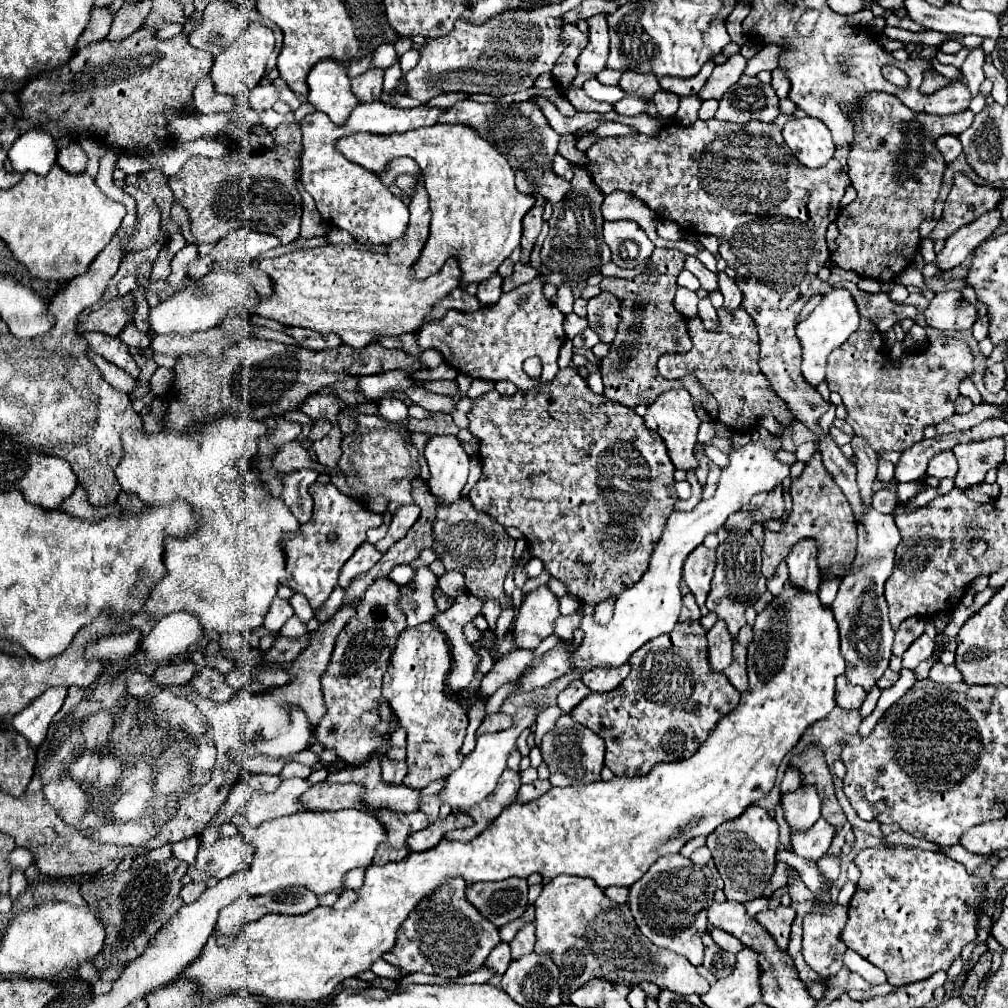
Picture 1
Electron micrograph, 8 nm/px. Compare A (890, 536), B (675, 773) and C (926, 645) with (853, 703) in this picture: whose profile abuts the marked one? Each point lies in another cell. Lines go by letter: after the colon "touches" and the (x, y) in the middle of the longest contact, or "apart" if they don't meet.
A: touches (855, 684)
B: touches (835, 688)
C: apart

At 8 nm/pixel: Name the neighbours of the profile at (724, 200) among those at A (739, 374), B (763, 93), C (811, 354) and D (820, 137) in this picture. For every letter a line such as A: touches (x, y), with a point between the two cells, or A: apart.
A: touches (760, 368)
B: touches (742, 123)
C: touches (801, 359)
D: touches (798, 159)

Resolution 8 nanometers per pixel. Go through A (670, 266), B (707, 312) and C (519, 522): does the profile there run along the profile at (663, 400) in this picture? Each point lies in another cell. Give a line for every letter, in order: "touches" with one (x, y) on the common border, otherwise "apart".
A: touches (689, 394)
B: apart
C: touches (662, 441)

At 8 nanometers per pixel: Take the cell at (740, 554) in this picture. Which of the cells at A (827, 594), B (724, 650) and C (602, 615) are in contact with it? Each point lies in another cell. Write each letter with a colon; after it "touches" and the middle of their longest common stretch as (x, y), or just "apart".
A: apart
B: touches (727, 628)
C: apart

